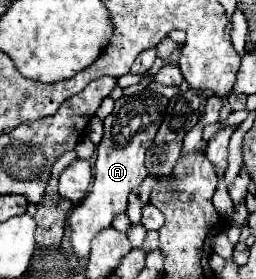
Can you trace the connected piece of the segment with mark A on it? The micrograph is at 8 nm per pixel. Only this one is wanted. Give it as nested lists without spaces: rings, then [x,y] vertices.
[[[148,89],[140,91],[138,95],[132,95],[132,97],[122,97],[114,103],[114,109],[112,113],[104,119],[104,137],[98,145],[98,157],[96,157],[96,165],[94,165],[94,181],[92,181],[92,187],[86,195],[84,201],[80,201],[72,213],[70,213],[70,245],[72,245],[72,251],[78,259],[88,259],[90,255],[90,243],[92,239],[102,231],[102,229],[108,229],[114,221],[116,215],[120,213],[126,213],[126,207],[128,207],[128,195],[132,193],[132,189],[136,185],[140,185],[146,177],[148,177],[148,169],[144,165],[144,155],[146,155],[146,149],[152,145],[154,141],[154,135],[160,127],[160,121],[164,119],[164,109],[168,105],[168,99],[162,97],[162,95],[156,95],[156,93],[150,93]]]

